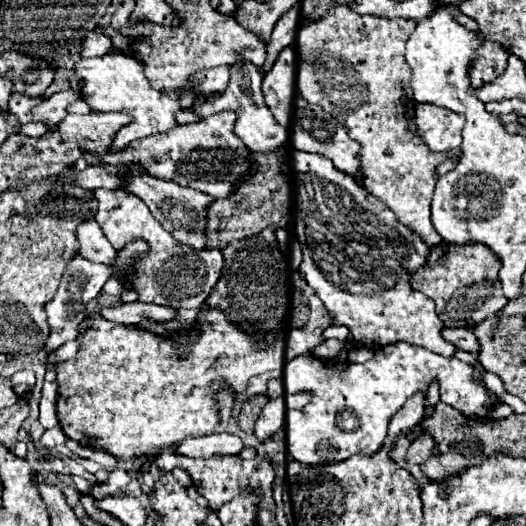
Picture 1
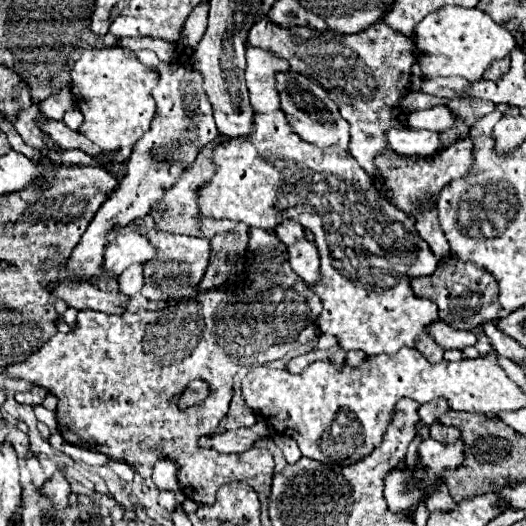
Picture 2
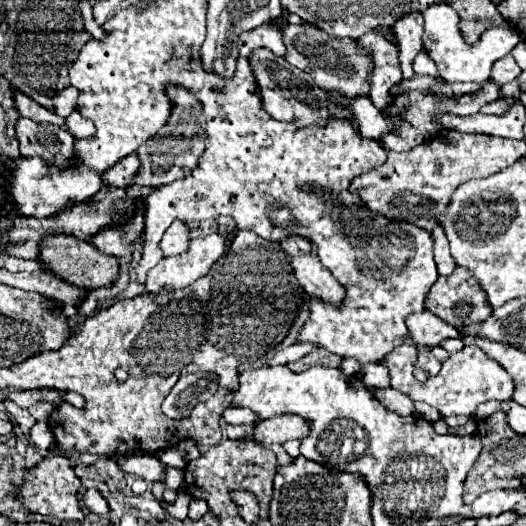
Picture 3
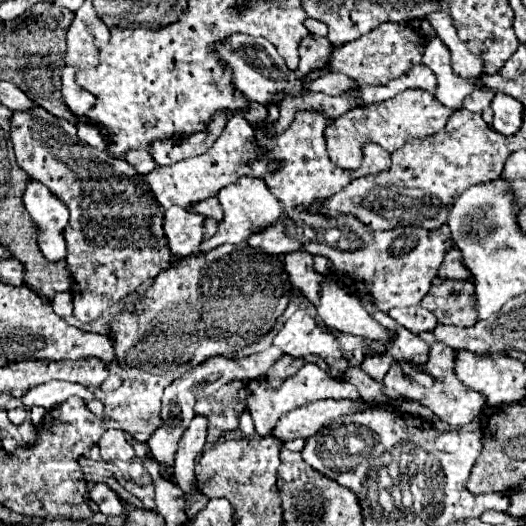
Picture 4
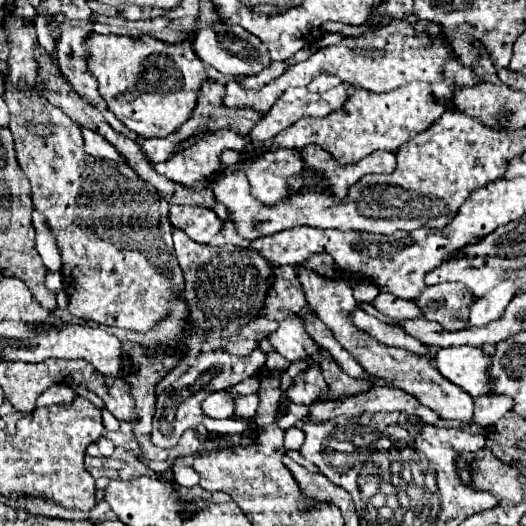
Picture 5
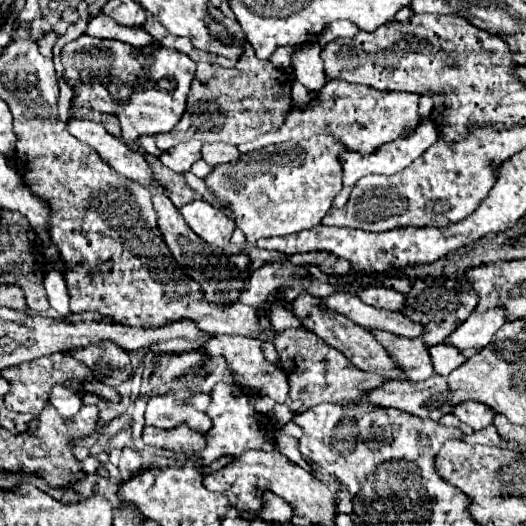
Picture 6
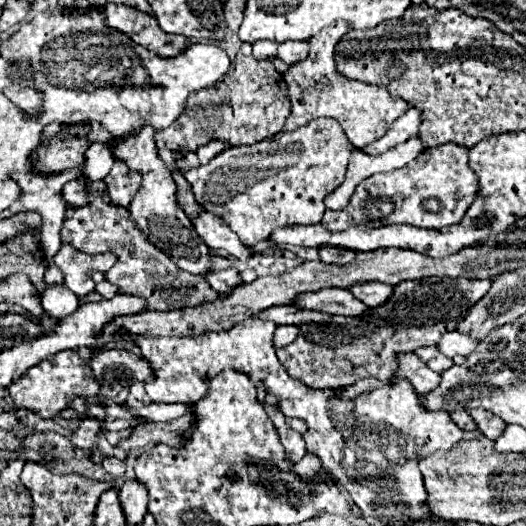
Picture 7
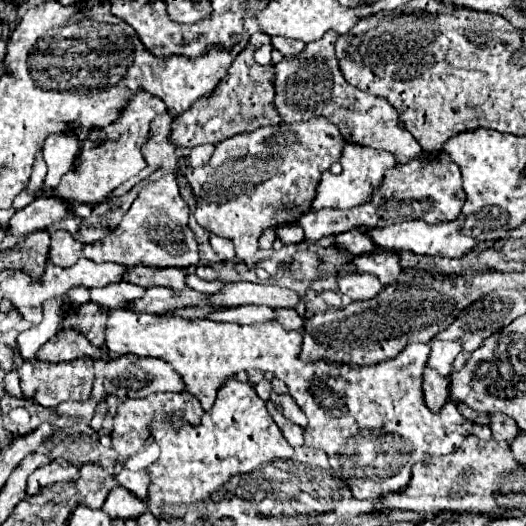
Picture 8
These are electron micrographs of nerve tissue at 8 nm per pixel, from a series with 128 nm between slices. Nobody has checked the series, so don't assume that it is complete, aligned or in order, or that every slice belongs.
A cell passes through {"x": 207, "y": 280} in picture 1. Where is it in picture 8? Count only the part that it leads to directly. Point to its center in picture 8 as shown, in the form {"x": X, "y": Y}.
{"x": 429, "y": 190}

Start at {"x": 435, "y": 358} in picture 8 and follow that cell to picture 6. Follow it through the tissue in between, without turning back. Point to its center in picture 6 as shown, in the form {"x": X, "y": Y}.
{"x": 476, "y": 332}

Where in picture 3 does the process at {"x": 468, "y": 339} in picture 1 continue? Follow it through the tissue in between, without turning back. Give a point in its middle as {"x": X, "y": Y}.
{"x": 426, "y": 329}

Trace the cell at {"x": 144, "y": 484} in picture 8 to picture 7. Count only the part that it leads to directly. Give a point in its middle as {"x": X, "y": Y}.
{"x": 134, "y": 496}

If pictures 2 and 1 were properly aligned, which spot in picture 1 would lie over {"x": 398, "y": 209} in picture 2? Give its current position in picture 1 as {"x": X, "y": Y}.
{"x": 386, "y": 209}

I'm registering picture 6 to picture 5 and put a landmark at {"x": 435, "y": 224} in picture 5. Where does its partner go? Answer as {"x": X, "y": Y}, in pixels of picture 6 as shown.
{"x": 435, "y": 224}

